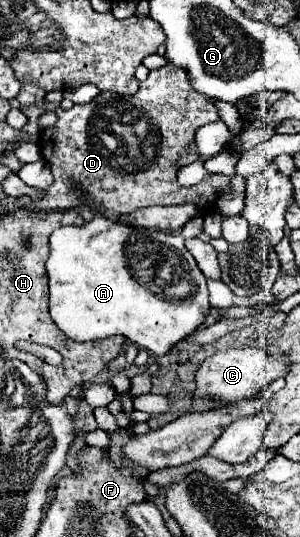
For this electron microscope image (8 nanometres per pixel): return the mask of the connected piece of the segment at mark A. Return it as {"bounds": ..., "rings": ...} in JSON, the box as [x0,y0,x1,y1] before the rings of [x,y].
{"bounds":[46,214,212,356],"rings":[[[96,214],[92,222],[80,228],[62,226],[52,232],[46,270],[50,276],[52,320],[68,338],[78,342],[126,336],[136,346],[156,356],[164,356],[174,344],[186,340],[194,330],[198,330],[206,322],[206,316],[212,308],[208,302],[206,276],[200,272],[192,254],[184,248],[182,234],[132,228],[108,220],[100,214]]]}

